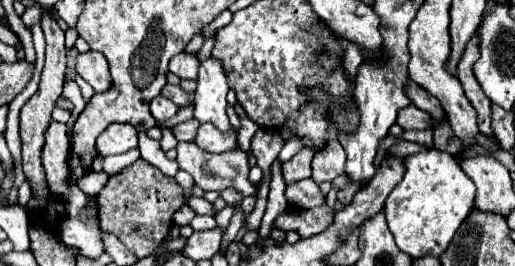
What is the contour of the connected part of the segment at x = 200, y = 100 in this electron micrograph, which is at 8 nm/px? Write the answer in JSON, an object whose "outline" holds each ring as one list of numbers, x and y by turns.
{"outline":[[213,56,205,58,199,66,197,90,195,90,195,118,203,122,213,122,217,128,229,128,229,118,225,114,229,84,223,64]]}

